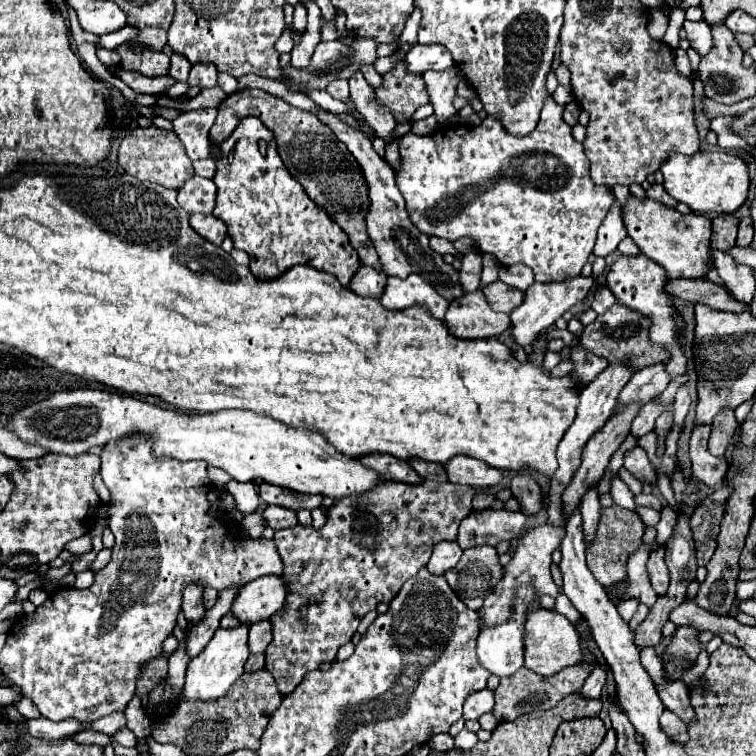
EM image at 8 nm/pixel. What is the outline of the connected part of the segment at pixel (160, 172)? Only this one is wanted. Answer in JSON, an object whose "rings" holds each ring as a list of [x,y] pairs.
{"rings":[[[150,126],[150,128],[134,128],[120,144],[118,150],[118,162],[120,166],[134,178],[156,182],[164,188],[180,190],[180,186],[186,182],[186,178],[192,178],[194,168],[192,162],[184,150],[184,144],[178,140],[174,132]]]}

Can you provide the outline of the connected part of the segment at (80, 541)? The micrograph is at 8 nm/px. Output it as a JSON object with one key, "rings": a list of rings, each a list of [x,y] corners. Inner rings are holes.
{"rings":[[[84,534],[84,538],[76,538],[72,542],[68,542],[68,546],[64,546],[64,550],[68,550],[70,554],[84,554],[92,550],[92,538],[88,534]]]}

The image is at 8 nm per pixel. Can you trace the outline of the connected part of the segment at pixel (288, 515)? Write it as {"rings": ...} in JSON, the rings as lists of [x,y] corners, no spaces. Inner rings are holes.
{"rings":[[[268,506],[264,512],[262,512],[262,518],[264,518],[264,524],[274,528],[274,530],[282,530],[282,528],[292,528],[298,524],[296,520],[296,512],[292,510],[284,510],[280,506]]]}

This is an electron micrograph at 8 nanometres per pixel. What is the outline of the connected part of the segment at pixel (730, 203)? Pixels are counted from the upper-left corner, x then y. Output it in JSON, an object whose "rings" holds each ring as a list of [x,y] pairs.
{"rings":[[[722,150],[696,152],[692,156],[670,154],[670,160],[662,164],[660,170],[664,174],[664,188],[668,190],[668,194],[678,202],[688,204],[692,212],[732,214],[748,200],[748,188],[750,188],[748,164],[738,154],[734,156]]]}

